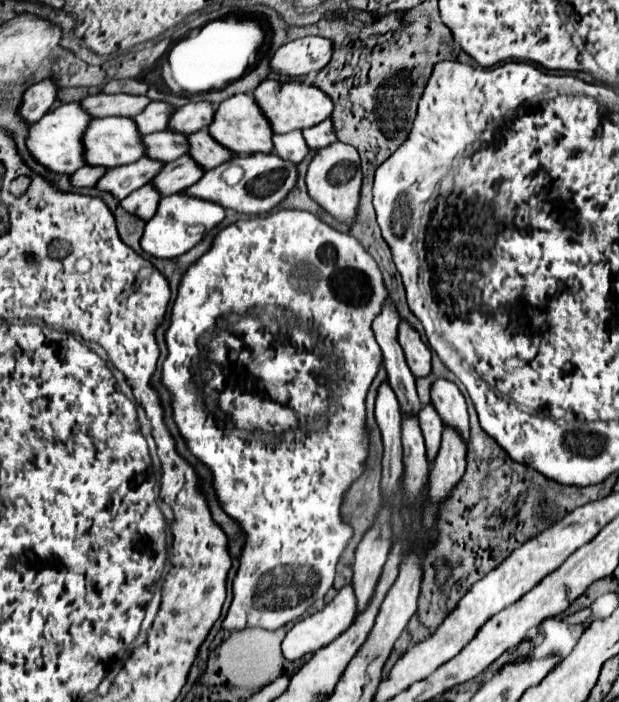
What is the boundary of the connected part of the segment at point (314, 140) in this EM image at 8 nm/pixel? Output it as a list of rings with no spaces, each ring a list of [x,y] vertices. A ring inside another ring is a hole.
[[[325,120],[313,128],[303,130],[303,136],[305,136],[305,142],[309,144],[309,148],[325,148],[325,146],[337,142],[337,134],[333,132],[331,120]]]

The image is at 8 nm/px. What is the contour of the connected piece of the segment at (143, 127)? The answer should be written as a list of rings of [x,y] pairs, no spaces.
[[[151,102],[141,114],[135,116],[141,134],[165,130],[169,126],[169,116],[173,114],[173,110],[175,108],[169,102]]]

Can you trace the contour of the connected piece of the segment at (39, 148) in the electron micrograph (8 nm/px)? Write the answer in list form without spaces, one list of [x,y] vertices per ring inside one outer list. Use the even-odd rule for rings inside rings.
[[[81,102],[63,104],[47,112],[47,116],[31,126],[31,134],[27,140],[29,152],[37,158],[37,162],[47,166],[55,174],[73,174],[77,168],[85,166],[85,156],[81,158],[81,136],[85,136],[85,128],[89,126],[91,118],[93,116],[89,116],[85,108],[81,108]]]

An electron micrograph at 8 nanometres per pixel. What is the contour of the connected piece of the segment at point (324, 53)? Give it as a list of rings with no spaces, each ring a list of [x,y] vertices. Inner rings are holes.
[[[305,36],[281,46],[273,58],[271,68],[287,76],[307,76],[311,70],[323,70],[333,56],[333,42],[323,36]]]

